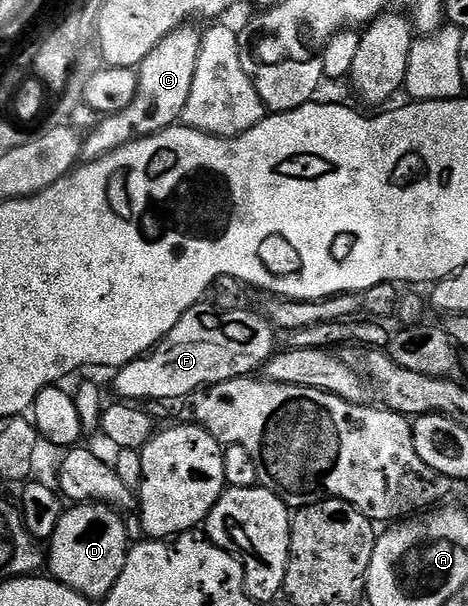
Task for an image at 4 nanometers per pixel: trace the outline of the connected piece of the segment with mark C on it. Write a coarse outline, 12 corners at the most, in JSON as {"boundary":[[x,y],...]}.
{"boundary":[[182,26],[136,69],[137,93],[81,141],[98,160],[180,121],[201,32]]}

